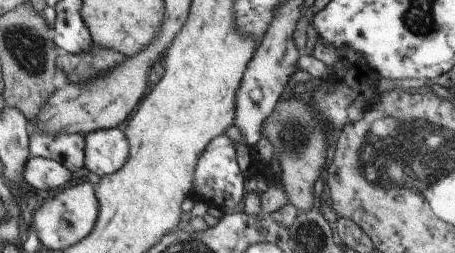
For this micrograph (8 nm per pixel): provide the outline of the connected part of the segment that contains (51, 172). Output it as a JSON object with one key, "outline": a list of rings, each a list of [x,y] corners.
{"outline":[[[34,156],[24,164],[22,175],[24,185],[38,191],[60,189],[75,176],[57,161]]]}

